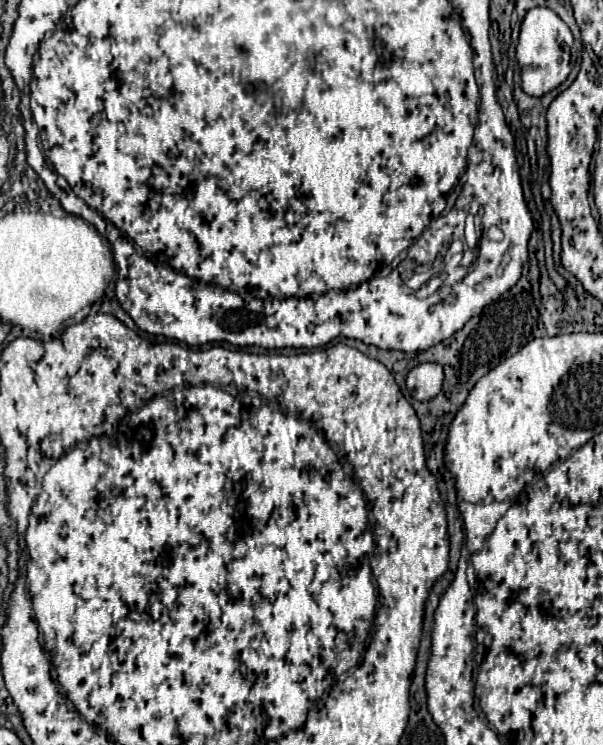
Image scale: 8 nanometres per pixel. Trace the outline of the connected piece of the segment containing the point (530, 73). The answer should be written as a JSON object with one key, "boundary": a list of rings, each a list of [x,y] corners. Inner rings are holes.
{"boundary":[[[532,8],[526,12],[520,28],[520,44],[516,48],[516,60],[520,56],[522,70],[522,90],[528,96],[544,96],[556,86],[560,86],[570,74],[570,48],[572,32],[570,28],[552,12],[550,8]]]}

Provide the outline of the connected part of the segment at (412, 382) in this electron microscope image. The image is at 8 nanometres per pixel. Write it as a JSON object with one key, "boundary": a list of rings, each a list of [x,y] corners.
{"boundary":[[[428,362],[428,364],[418,364],[408,372],[406,384],[412,398],[420,402],[428,402],[440,392],[442,380],[444,380],[442,366],[436,362]]]}

